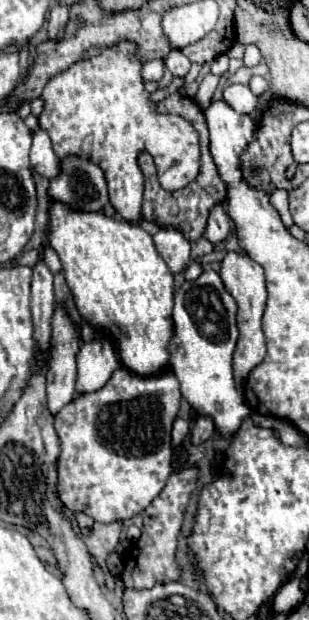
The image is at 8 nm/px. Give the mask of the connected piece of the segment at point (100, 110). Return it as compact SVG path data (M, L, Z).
M118 42L114 48L104 48L102 54L86 60L78 60L68 70L58 74L48 82L48 86L42 92L44 98L44 112L40 114L40 128L44 128L50 138L52 146L58 158L64 158L66 154L80 154L96 162L108 180L108 194L110 204L114 210L122 216L124 222L138 224L140 222L140 204L142 204L142 188L144 178L140 174L140 168L136 166L136 158L140 150L158 148L158 144L166 144L166 170L168 170L168 182L172 184L172 192L184 188L186 184L196 178L200 168L200 146L198 146L198 134L192 130L192 124L186 122L180 116L170 114L158 114L154 110L154 102L150 102L150 94L144 90L144 80L140 78L142 62L136 62L132 58L136 46L132 42Z

